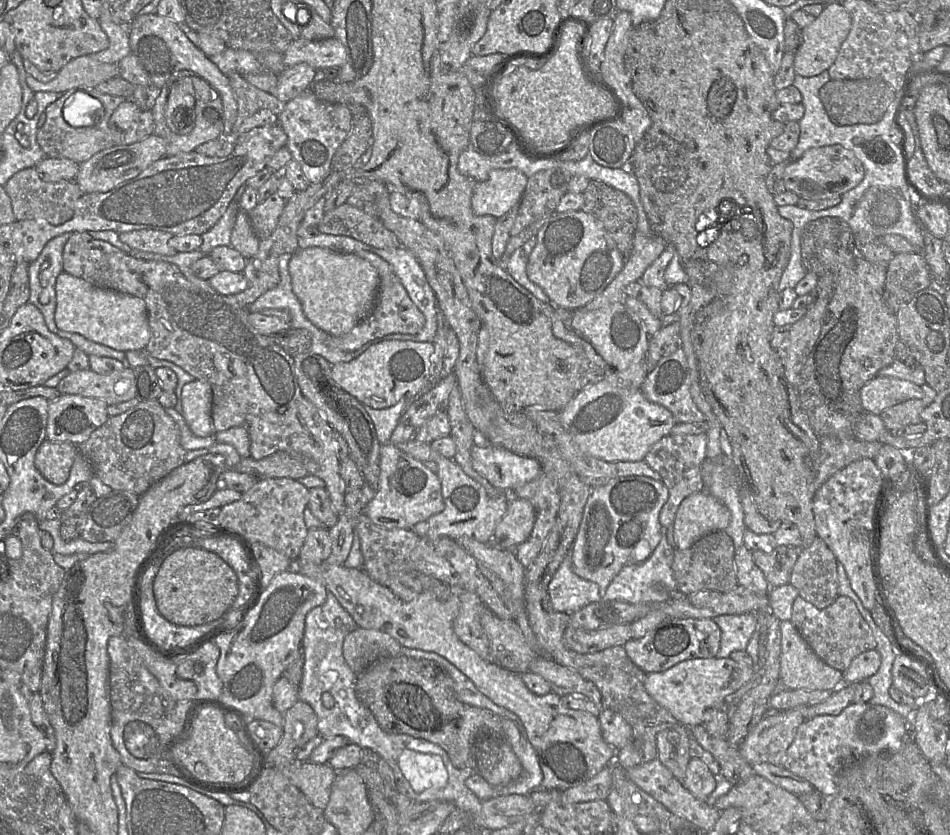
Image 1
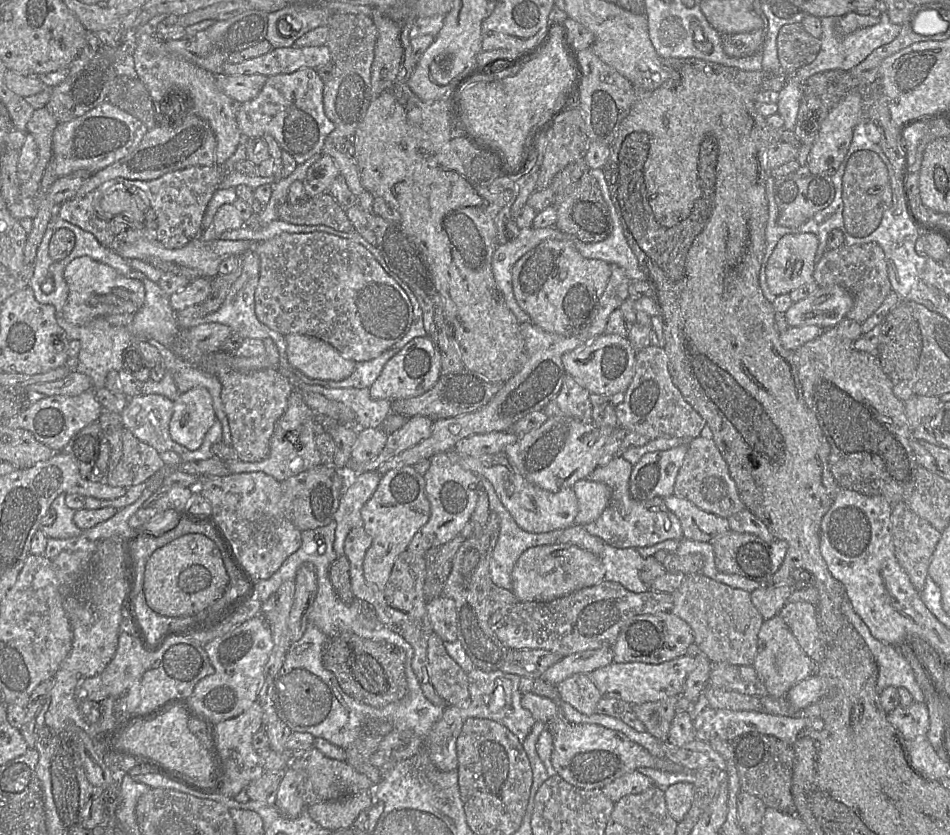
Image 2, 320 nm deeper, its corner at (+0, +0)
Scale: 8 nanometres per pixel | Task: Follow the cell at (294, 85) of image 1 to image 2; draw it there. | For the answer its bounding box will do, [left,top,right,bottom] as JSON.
[217,74,268,103]

